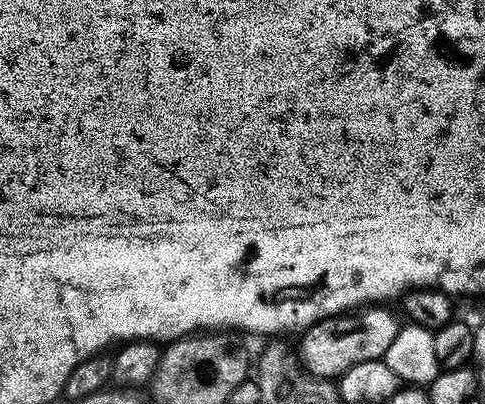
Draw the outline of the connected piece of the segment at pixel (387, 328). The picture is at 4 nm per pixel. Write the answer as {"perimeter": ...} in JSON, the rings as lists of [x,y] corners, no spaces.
{"perimeter":[[[370,305],[364,309],[334,315],[332,319],[324,319],[315,325],[305,328],[299,347],[299,359],[318,379],[336,380],[351,365],[359,365],[359,361],[384,359],[391,341],[395,341],[395,333],[403,323],[400,318],[389,312],[385,305]]]}

